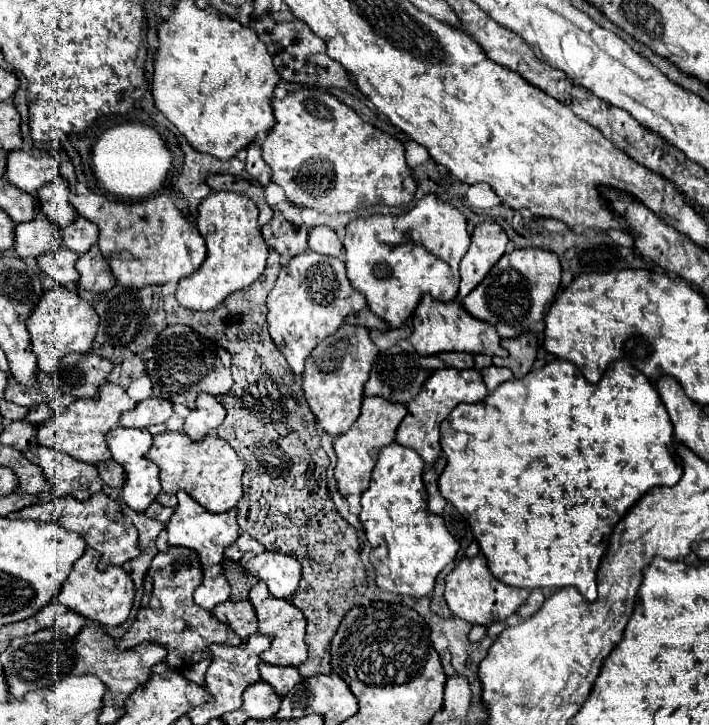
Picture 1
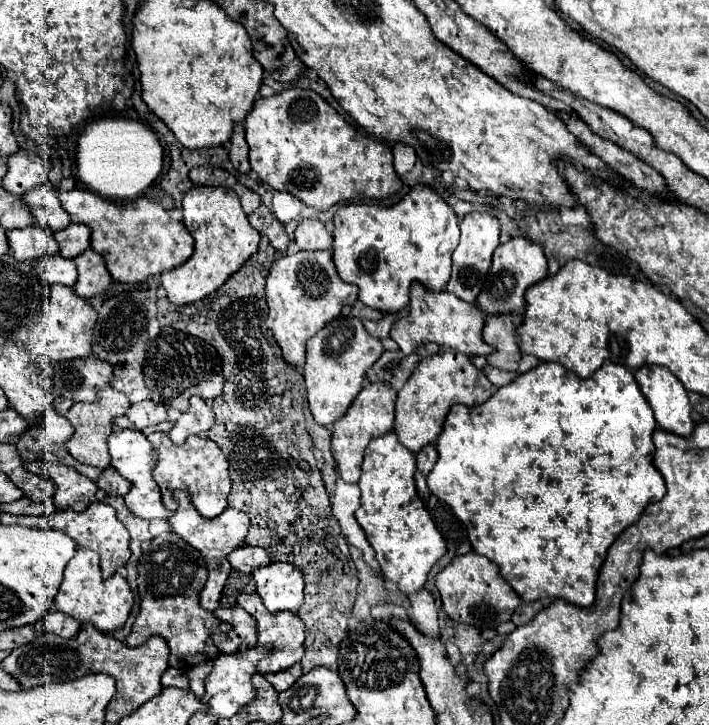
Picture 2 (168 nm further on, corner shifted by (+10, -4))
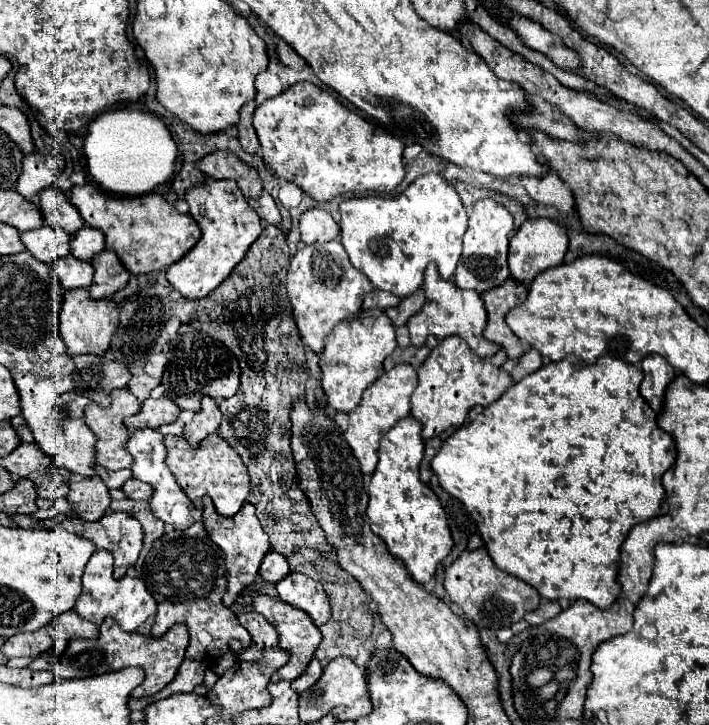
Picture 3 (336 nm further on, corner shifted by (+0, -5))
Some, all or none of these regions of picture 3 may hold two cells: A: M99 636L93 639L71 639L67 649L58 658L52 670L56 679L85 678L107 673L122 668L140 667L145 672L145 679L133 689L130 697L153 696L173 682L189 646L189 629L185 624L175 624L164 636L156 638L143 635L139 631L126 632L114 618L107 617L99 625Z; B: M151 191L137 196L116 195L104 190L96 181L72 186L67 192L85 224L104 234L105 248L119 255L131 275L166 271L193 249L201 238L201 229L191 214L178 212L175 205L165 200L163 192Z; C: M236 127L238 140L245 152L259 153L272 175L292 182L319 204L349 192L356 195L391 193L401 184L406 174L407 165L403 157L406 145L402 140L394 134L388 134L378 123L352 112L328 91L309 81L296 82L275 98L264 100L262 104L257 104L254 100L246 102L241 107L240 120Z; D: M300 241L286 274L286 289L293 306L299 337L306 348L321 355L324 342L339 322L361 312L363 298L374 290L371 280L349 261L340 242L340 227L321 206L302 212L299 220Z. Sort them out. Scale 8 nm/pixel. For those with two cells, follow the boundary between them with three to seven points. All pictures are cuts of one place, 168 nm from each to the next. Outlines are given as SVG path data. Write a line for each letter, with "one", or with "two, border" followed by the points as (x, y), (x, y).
A: one
B: one
C: two, border (258, 104), (254, 108), (251, 122), (258, 138), (259, 152)
D: two, border (338, 238), (323, 242), (314, 241), (303, 245)

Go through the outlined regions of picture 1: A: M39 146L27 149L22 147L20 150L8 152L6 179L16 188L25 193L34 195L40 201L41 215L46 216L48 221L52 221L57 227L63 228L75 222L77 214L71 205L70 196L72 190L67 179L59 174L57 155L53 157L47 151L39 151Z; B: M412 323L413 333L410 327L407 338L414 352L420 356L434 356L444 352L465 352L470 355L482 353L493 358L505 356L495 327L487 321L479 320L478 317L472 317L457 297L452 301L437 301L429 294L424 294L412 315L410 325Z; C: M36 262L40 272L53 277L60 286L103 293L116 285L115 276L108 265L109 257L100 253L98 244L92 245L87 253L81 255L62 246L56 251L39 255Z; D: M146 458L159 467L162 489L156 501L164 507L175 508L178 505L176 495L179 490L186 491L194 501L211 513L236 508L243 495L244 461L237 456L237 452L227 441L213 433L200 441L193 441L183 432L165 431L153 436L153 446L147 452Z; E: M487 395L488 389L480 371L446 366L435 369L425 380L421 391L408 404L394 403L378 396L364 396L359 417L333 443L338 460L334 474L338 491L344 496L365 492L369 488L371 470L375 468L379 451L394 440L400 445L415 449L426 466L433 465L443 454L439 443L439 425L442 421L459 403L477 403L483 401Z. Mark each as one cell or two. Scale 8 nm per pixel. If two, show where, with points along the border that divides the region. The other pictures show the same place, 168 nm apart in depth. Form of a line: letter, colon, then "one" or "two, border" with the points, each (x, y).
A: two, border (58, 173), (37, 191), (37, 196)
B: one
C: two, border (80, 255), (75, 262), (79, 275), (75, 286)
D: one
E: two, border (407, 404), (406, 413), (396, 429), (394, 439)

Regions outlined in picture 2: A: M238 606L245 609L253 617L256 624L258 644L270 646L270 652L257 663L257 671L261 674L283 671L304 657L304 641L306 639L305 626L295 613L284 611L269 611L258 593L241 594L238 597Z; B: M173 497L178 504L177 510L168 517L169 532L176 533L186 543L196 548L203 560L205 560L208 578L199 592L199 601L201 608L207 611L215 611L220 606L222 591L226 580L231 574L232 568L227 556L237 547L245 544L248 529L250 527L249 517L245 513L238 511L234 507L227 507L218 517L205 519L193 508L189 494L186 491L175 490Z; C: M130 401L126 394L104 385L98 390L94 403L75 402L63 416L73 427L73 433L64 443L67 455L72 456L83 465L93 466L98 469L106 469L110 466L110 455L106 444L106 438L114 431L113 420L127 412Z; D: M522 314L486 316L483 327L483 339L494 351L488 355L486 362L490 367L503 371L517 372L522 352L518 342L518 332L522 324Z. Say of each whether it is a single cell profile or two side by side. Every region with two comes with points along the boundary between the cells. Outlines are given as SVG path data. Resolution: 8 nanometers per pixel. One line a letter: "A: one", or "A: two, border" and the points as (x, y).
A: one
B: one
C: one
D: one

